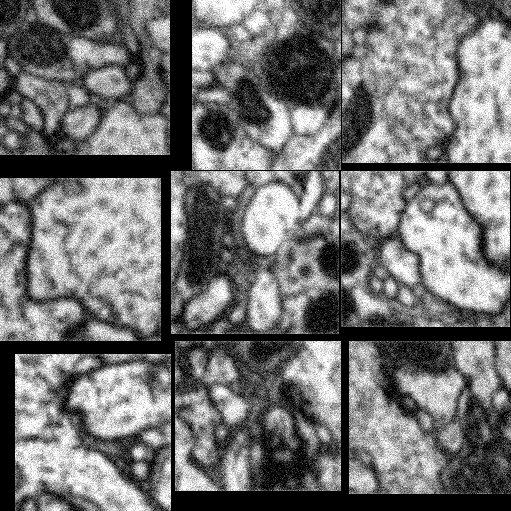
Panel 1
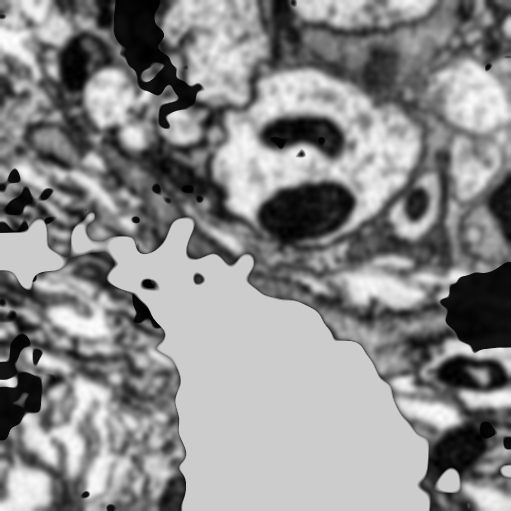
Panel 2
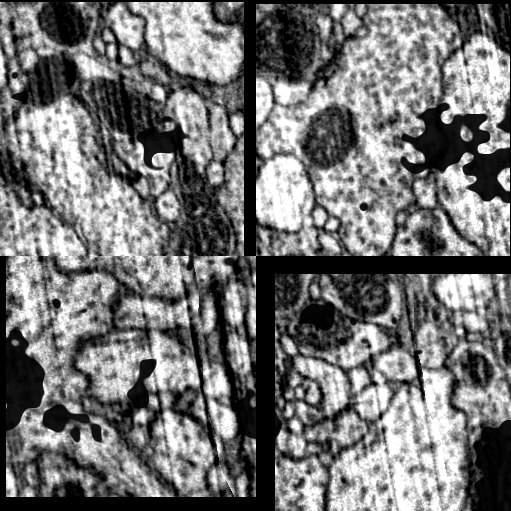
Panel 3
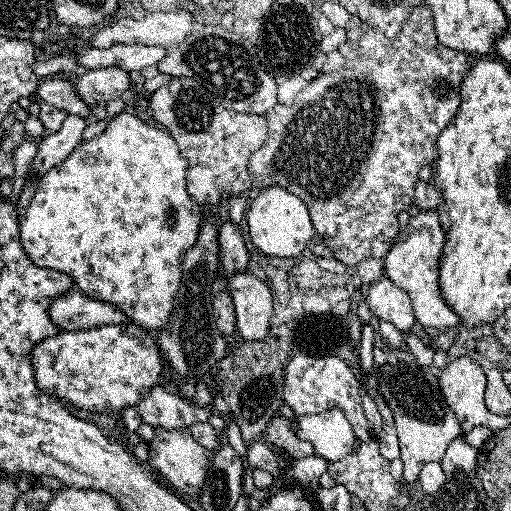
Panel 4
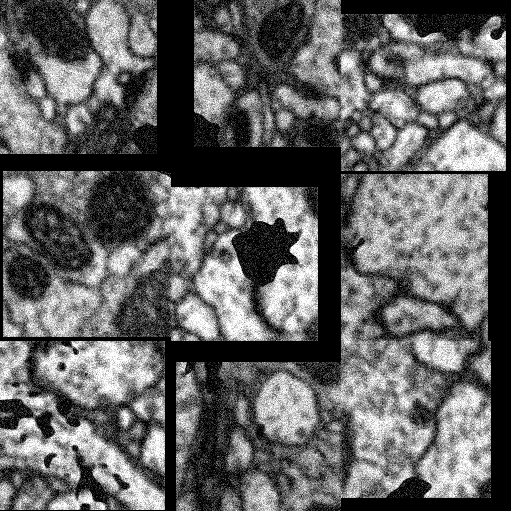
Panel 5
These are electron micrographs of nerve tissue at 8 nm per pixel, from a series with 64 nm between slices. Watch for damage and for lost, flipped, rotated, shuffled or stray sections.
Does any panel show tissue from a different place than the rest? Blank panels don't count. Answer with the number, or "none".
2

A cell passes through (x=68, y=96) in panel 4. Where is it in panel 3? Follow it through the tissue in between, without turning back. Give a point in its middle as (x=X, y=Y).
(x=335, y=383)

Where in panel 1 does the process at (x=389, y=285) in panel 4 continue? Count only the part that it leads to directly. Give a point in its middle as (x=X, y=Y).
(x=404, y=267)

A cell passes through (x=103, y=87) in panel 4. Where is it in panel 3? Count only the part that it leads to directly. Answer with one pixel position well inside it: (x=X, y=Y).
(x=398, y=365)

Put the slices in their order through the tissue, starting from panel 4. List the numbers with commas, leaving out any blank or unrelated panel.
4, 5, 1, 3

